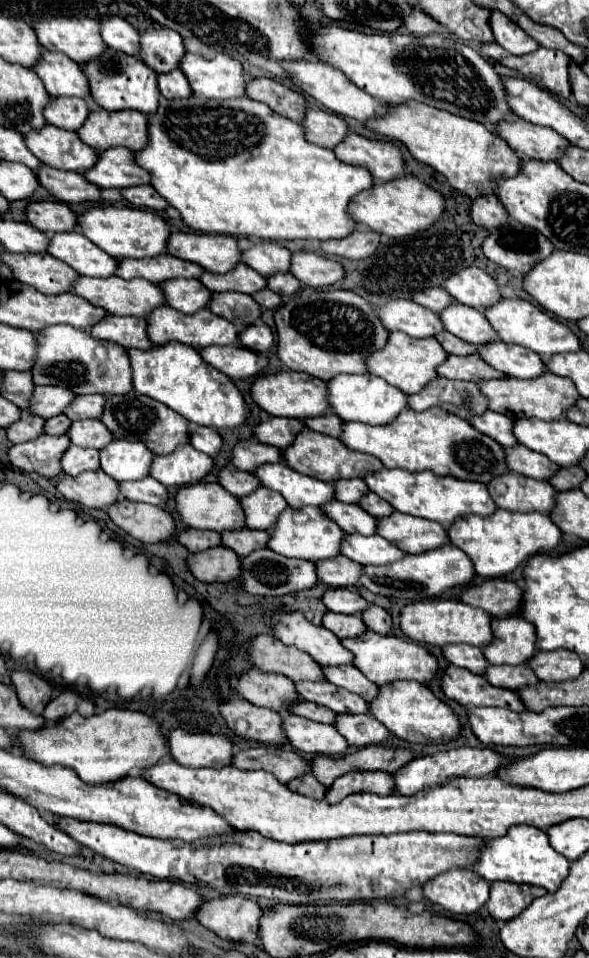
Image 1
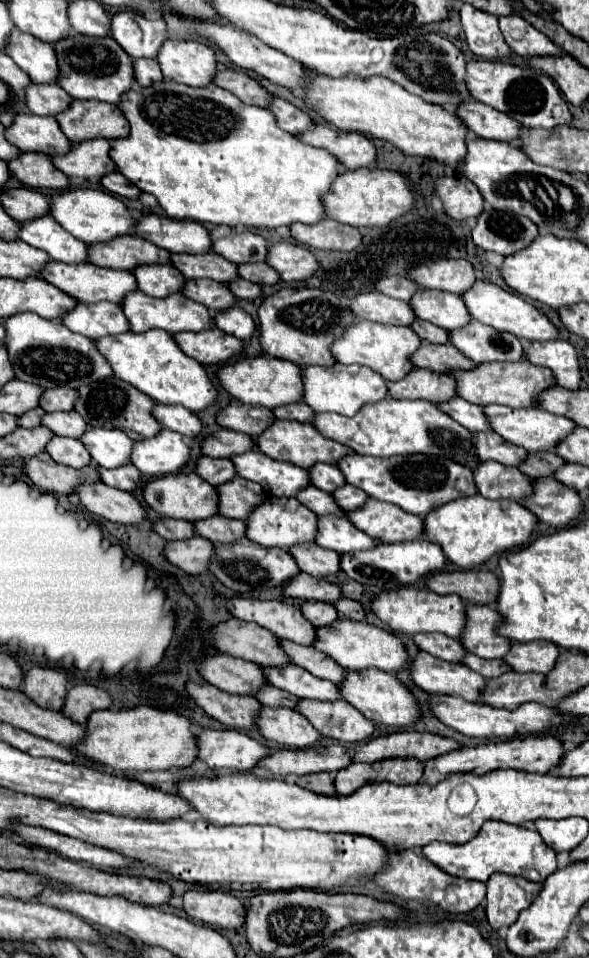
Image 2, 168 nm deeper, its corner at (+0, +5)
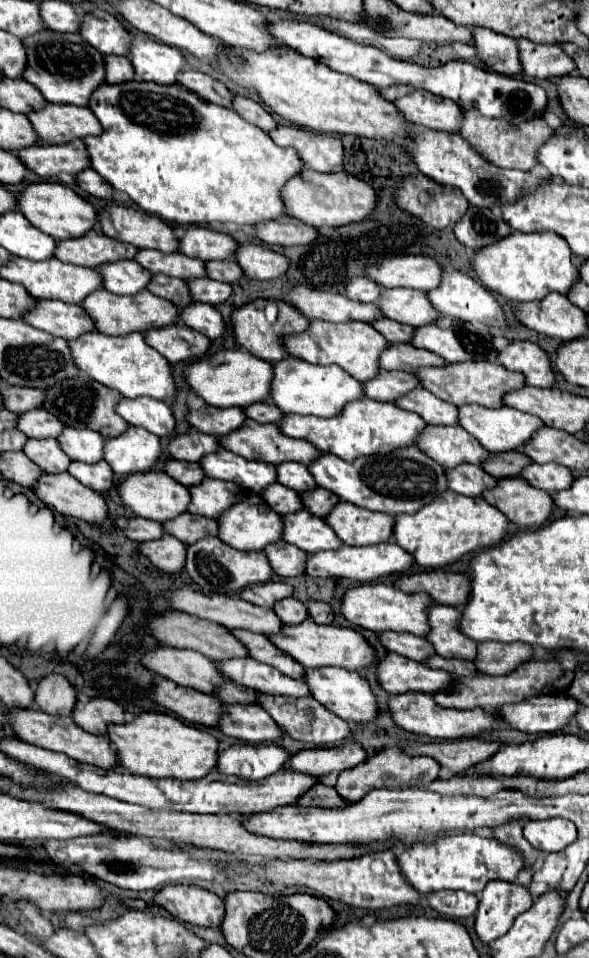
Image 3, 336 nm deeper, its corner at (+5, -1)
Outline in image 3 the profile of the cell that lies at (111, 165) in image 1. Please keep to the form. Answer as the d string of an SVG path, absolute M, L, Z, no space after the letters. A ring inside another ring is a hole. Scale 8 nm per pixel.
M82 140L60 146L38 144L36 148L26 148L24 152L18 152L18 156L40 178L54 178L62 172L78 176L80 172L90 168L88 150Z

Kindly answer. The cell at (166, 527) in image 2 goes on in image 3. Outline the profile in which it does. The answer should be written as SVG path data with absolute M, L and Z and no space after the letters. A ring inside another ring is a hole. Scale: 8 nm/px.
M120 518L118 520L118 528L132 540L136 542L148 542L148 540L158 540L166 534L164 526L160 522L154 520L146 520L146 518Z

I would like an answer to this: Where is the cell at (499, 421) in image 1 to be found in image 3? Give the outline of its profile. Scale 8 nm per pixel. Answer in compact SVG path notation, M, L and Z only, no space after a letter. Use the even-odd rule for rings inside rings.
M420 388L420 392L408 392L408 396L402 396L396 404L404 410L420 414L428 424L458 426L458 406L436 398L428 390Z

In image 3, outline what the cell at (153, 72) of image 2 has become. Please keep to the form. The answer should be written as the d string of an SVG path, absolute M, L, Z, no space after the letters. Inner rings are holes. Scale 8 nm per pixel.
M106 56L108 64L108 84L124 84L134 80L134 68L124 56Z

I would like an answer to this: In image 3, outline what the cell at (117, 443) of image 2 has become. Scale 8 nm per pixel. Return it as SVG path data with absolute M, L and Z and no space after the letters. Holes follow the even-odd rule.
M64 428L58 442L72 460L86 464L96 464L104 460L104 436L98 432Z

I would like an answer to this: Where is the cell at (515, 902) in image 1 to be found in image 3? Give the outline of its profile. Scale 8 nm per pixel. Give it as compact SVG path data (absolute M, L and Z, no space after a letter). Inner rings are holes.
M488 882L476 912L476 934L482 942L492 942L506 934L514 918L532 906L534 898L526 886L514 882Z

